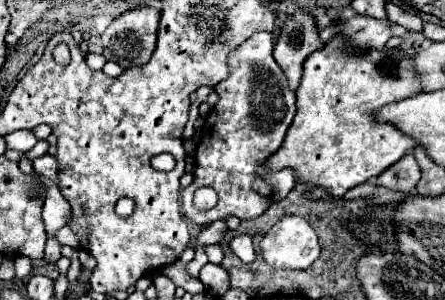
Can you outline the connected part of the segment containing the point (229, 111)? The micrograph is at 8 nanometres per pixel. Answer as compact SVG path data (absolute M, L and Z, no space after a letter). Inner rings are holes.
M254 33L248 41L230 53L230 77L214 87L214 91L220 95L220 101L214 105L214 111L208 115L202 129L202 137L196 149L194 183L182 191L182 211L198 225L208 225L230 215L238 219L260 217L274 201L284 199L296 183L292 169L266 169L268 157L280 149L296 113L294 91L288 89L288 81L282 69L276 65L272 49L272 33ZM274 93L278 93L278 99ZM252 97L260 97L260 105L254 103ZM258 169L264 169L264 173L258 175ZM256 179L264 179L272 187L270 197L258 195L252 189ZM204 185L218 193L218 205L208 211L196 209L192 201L194 191Z

